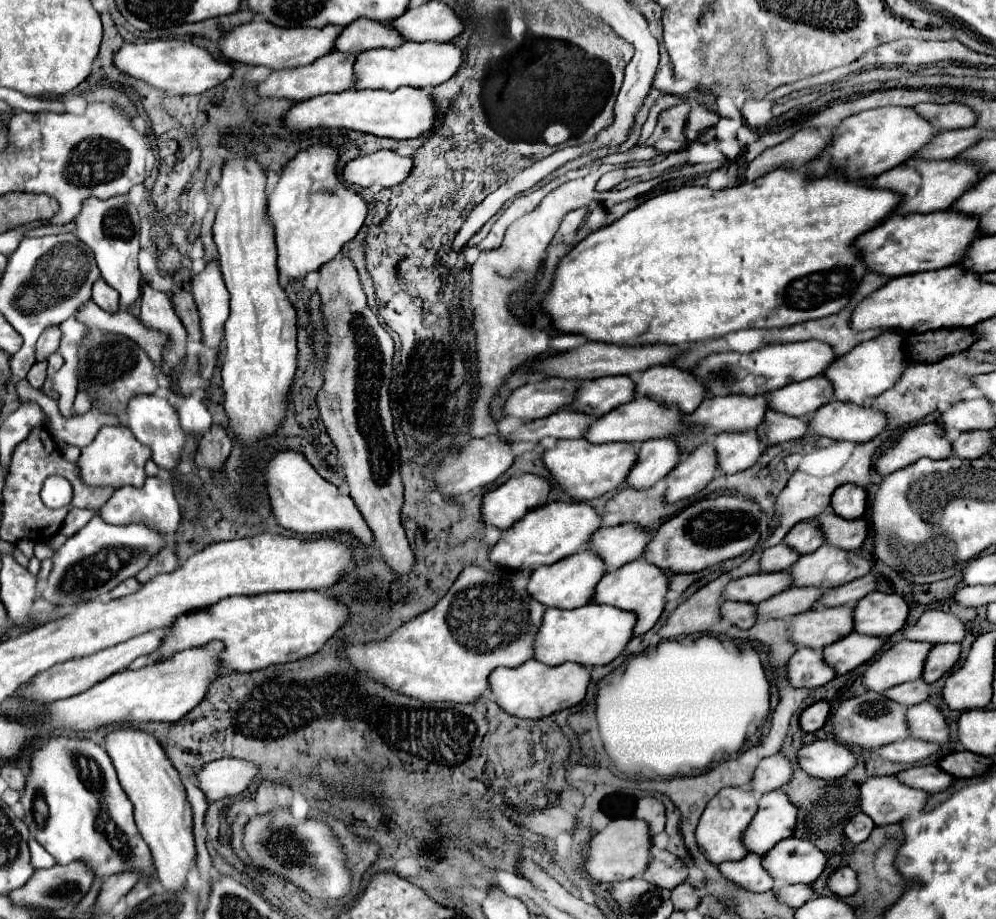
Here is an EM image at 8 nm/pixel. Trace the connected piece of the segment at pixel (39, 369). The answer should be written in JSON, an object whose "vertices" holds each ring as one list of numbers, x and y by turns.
{"vertices":[[47,361,36,362,27,374,28,385,40,389,47,378]]}

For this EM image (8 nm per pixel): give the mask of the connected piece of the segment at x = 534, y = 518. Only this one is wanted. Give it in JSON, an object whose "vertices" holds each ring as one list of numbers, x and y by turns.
{"vertices":[[552,501,530,511,526,517,522,517,522,521,516,521,508,531,504,531,490,553,490,561,508,569,536,569,540,565,550,565,586,549,592,535,600,527,602,515,598,515,598,511,588,503]]}

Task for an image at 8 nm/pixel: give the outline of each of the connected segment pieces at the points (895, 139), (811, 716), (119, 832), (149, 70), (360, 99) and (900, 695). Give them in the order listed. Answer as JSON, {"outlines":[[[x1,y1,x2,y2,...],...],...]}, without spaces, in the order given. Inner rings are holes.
{"outlines":[[[878,107,862,111,854,117,848,117,840,127,834,129,832,143,810,163,810,173,814,177,822,177,830,167,844,169,850,179,872,179,896,165,902,165,912,155,922,151,936,137,936,133,938,129,912,107]],[[818,701,818,703,814,703,814,705,810,705,808,709,802,711,800,725,808,733,818,731,818,729,822,729,826,725,828,715,830,715,830,703,828,701]],[[46,735,40,739,40,743,32,749,30,755,30,775,26,777,26,787,20,797,20,803,24,807,24,821,28,829,34,833,34,839,48,849,52,857,56,857,58,865,66,865,70,861,82,859,96,877,108,877,126,869,138,869,144,877,152,875,152,855,148,845,144,843,142,835,136,829,134,815,132,815,132,803,122,791,114,765,104,751,104,747,96,745,92,739,84,737,70,737,70,735],[44,799,44,805,48,805,48,819,46,811,40,811,40,801]],[[154,39,146,43,132,43,132,45,126,43,116,53,116,65,128,75,140,77,148,85,154,85,156,89,162,89,162,91,172,91,176,95,204,93,224,83,234,71,232,63,224,59,216,59,204,47,192,41,182,41,182,39]],[[400,87,396,91,350,89,342,93,318,95,314,99,296,103,286,115,286,125,290,129,344,127,344,129,356,129,362,133,372,133,376,137,418,139,434,129,436,115,438,113,436,113,436,105,430,89,418,89,418,87]],[[916,679,916,681,908,681,908,683,902,683,902,685,896,685,896,687,888,689,884,695,890,697,892,701,898,701,898,703,910,707,910,705,926,701,930,697,928,689,930,689,930,685,924,679]]]}

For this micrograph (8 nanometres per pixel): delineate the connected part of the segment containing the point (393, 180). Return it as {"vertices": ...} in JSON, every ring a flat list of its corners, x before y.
{"vertices":[[376,151,366,157,358,157,344,167,346,183,360,187,394,187,402,183,414,167,412,157,398,155,396,151]]}

